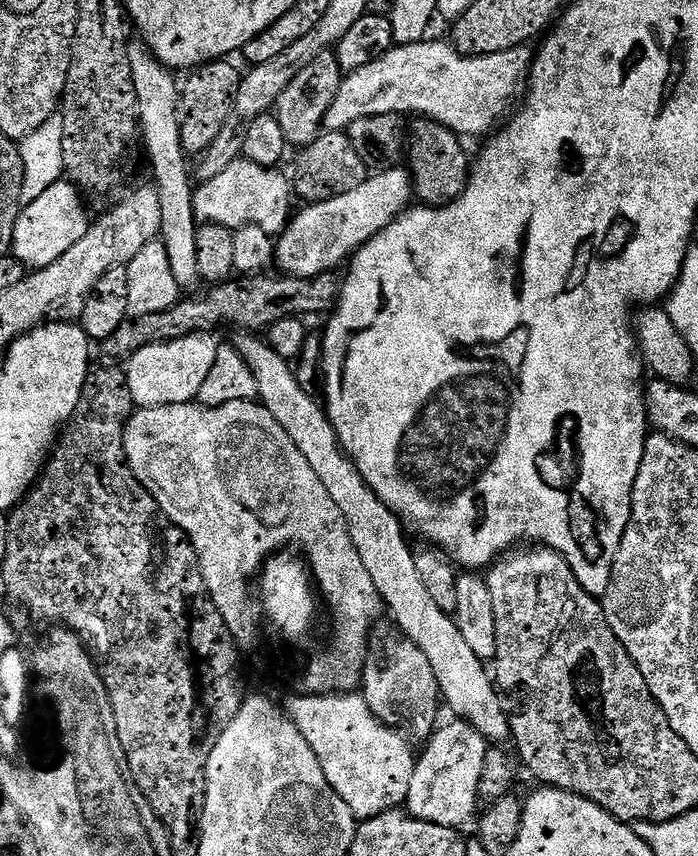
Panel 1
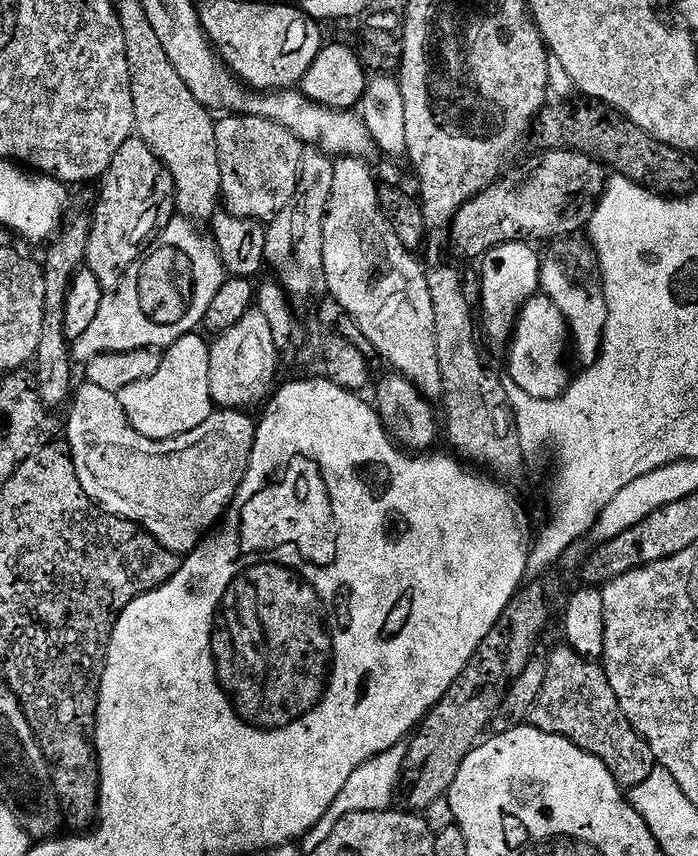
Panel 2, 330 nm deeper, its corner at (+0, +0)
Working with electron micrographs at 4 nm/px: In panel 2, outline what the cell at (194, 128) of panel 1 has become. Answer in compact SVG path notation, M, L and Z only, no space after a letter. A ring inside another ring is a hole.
M133 138L122 142L98 187L100 197L96 200L96 213L90 216L92 229L84 263L104 289L115 290L132 264L143 256L146 245L174 218L175 183L150 146Z

